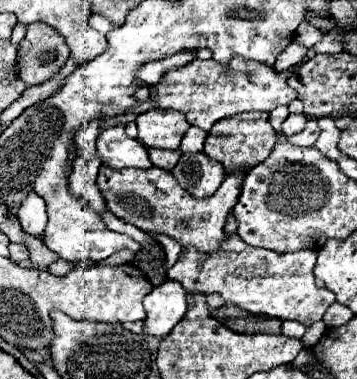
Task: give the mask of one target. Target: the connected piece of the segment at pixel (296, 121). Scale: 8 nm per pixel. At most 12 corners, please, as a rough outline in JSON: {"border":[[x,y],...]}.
{"border":[[289,114],[283,134],[289,138],[305,128],[305,114]]}

